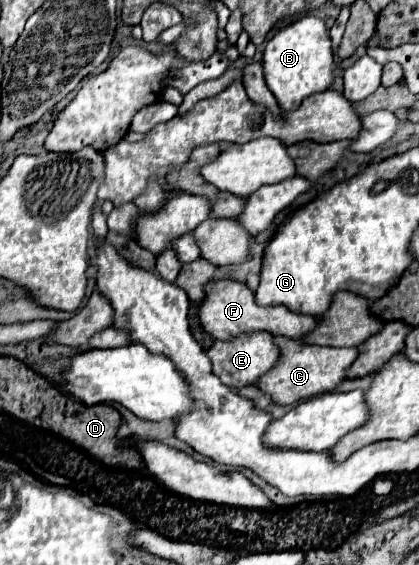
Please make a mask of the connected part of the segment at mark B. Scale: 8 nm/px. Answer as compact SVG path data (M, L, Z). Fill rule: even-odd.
M303 16L289 24L287 28L279 30L269 42L263 52L263 70L265 80L273 96L277 98L277 104L283 110L295 110L301 106L301 102L311 96L319 94L331 88L335 80L335 58L331 50L331 38L329 30L325 28L323 20L317 16Z

